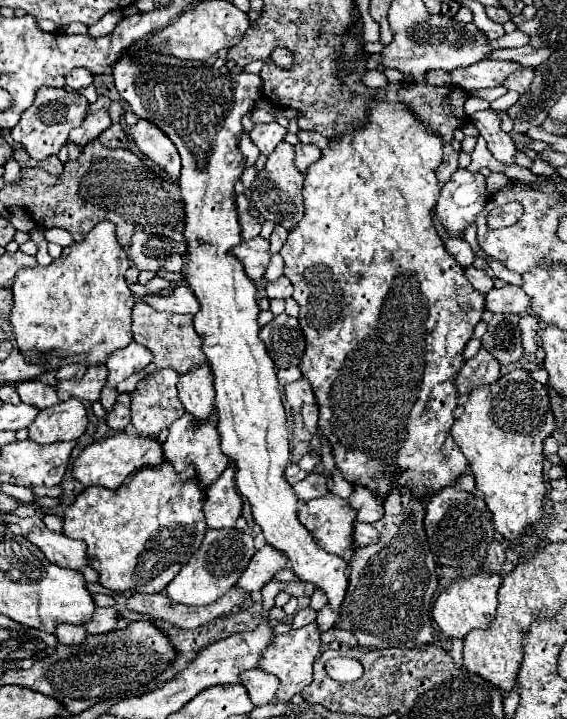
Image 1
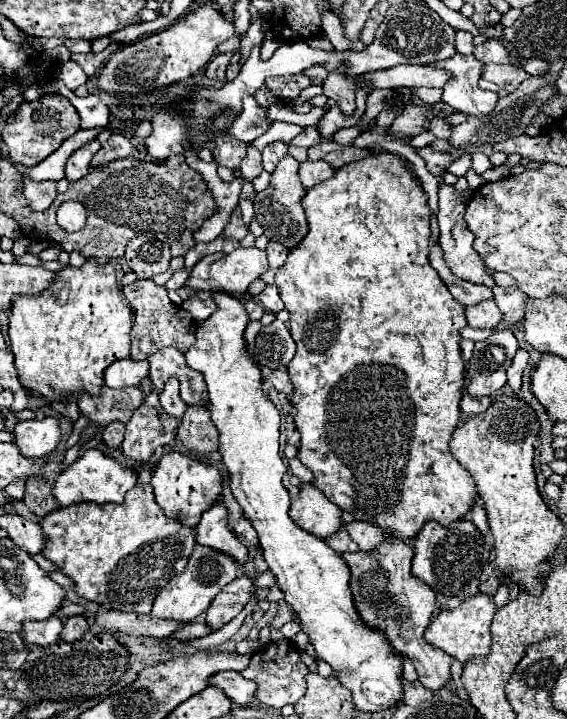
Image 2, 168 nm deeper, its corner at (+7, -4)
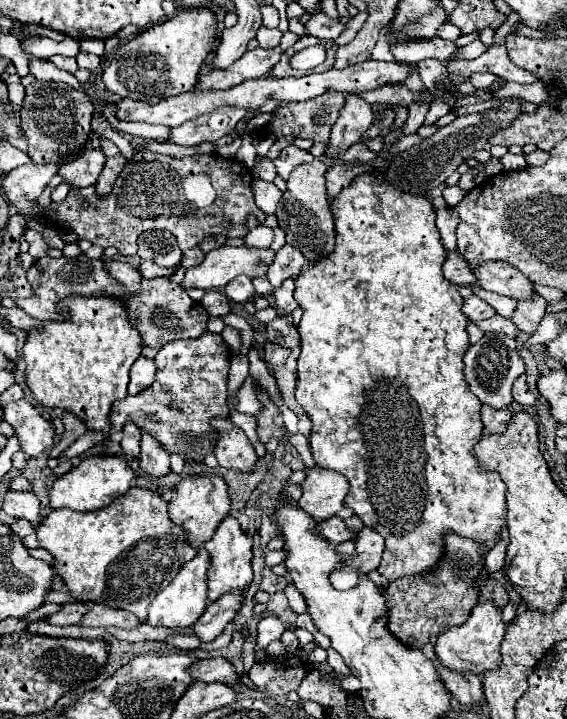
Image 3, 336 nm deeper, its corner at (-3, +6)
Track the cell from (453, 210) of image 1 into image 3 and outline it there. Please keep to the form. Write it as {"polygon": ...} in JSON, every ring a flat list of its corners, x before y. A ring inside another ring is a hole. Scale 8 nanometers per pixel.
{"polygon":[[488,260,476,268,472,268,478,284,486,290,492,290,496,294,512,296,516,300,530,298,534,294,532,284,526,280,522,272,516,272,514,266,504,260]]}

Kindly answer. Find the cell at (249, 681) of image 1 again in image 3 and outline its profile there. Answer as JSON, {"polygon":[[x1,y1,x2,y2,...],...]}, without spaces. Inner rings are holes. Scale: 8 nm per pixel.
{"polygon":[[202,658,196,666,190,668,192,678,200,682,222,682,222,684,240,684,240,676,226,658]]}

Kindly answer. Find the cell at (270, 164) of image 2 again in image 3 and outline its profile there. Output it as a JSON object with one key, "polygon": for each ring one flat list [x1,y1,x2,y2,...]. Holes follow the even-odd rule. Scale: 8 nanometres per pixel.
{"polygon":[[286,146,286,148,278,154,278,158,274,160,274,164,276,164,278,176,282,176,282,178,286,180,286,178,290,176,292,168,296,168,298,164,302,164,302,162,306,162,306,160,312,160,312,154,310,154,310,152,300,150,300,148,296,148,296,146]]}

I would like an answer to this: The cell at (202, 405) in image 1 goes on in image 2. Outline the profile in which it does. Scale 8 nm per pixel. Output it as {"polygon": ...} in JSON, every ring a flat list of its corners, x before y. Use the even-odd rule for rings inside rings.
{"polygon":[[188,406,176,440,196,456,218,452,218,430,214,430,208,408]]}

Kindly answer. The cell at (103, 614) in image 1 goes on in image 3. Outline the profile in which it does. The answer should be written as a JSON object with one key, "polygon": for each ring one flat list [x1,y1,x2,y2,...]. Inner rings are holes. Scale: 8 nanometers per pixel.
{"polygon":[[68,602,62,604,60,612,56,612,54,616,48,616,50,624,56,626,72,626,72,624,80,624,80,620,84,618,84,614,88,612,88,606,84,602]]}

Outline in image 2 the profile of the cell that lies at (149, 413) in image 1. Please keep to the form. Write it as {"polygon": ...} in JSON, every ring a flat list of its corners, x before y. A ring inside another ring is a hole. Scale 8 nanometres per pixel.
{"polygon":[[152,392,144,404,134,412,130,422,126,424,126,436,122,442,122,452,126,458,132,458,138,464,148,464,158,446,166,446,176,438,176,418,166,414,158,402,158,392]]}

